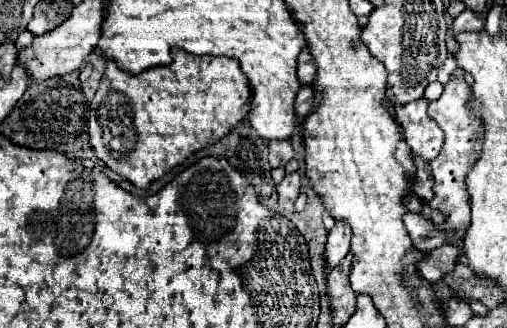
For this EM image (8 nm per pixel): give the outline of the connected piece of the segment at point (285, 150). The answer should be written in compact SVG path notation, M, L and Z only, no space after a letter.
M270 141L268 149L270 149L270 165L272 167L286 165L294 157L290 141Z

